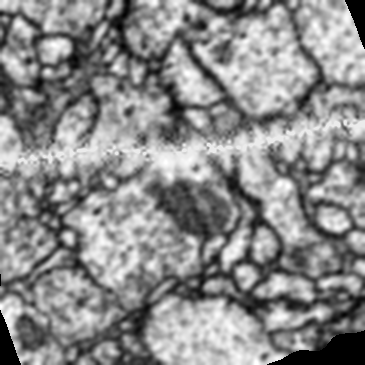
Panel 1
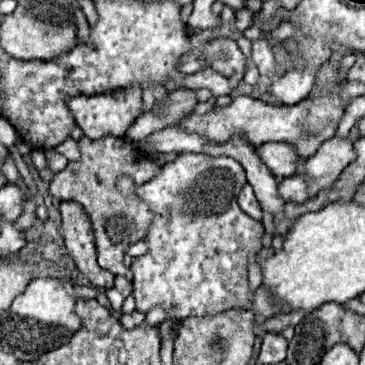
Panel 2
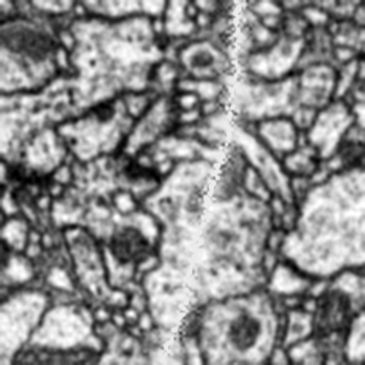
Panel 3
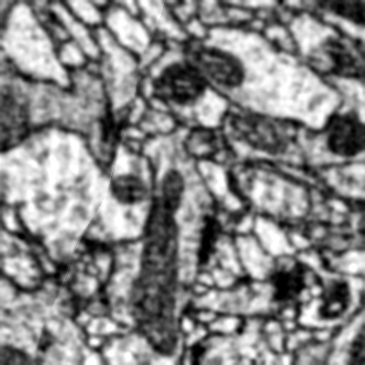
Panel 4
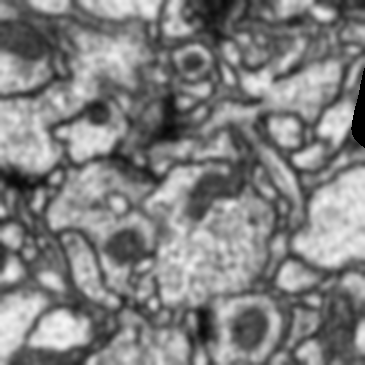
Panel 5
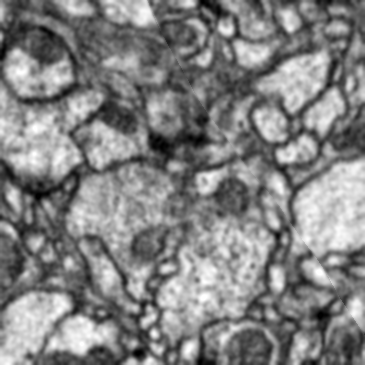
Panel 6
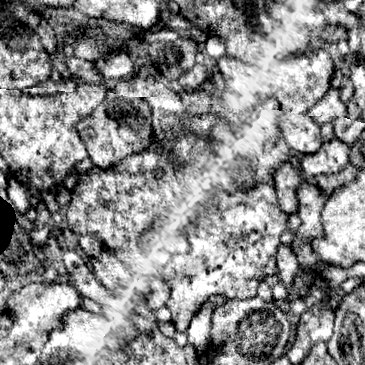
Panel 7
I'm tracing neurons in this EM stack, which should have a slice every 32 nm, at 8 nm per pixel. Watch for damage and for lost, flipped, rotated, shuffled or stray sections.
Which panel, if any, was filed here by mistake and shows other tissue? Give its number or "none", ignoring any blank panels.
4

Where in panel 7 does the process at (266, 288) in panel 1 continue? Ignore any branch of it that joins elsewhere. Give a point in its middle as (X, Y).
(348, 126)

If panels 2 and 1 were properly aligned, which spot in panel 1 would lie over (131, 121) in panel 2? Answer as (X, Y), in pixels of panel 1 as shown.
(195, 104)

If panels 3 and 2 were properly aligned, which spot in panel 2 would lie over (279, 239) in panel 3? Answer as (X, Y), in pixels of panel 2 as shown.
(266, 261)

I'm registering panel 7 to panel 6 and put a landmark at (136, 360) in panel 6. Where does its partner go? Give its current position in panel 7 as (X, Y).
(146, 339)

